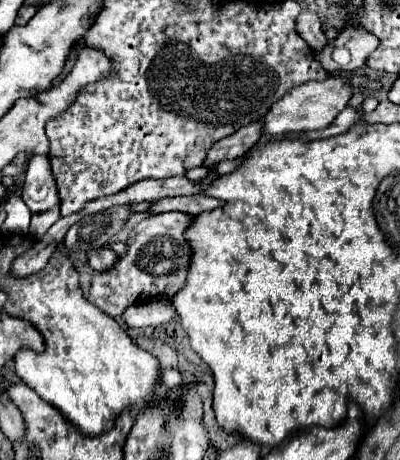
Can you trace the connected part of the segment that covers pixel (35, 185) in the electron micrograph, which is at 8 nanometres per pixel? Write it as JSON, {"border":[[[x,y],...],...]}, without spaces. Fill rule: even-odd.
{"border":[[[47,156],[29,158],[25,184],[23,184],[23,202],[29,206],[33,214],[59,206],[59,194]]]}

